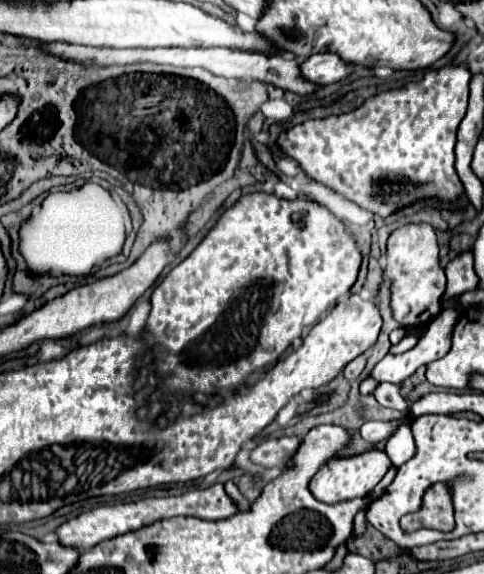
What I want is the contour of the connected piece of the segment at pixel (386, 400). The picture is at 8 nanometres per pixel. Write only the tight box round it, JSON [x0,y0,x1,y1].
[373,383,408,413]

